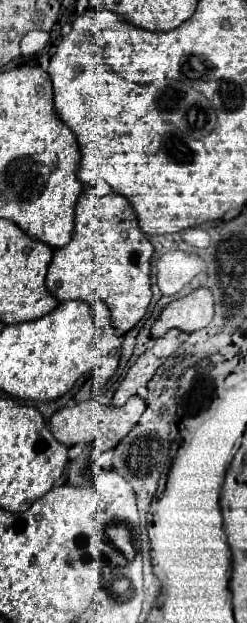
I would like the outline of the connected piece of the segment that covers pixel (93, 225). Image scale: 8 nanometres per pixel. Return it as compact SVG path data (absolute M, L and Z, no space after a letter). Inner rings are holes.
M87 188L75 204L75 228L71 242L53 252L45 286L59 302L85 300L93 304L103 300L111 310L111 324L117 330L129 332L145 316L151 302L149 260L153 246L139 230L135 212L123 196L111 192L95 204L86 202Z

